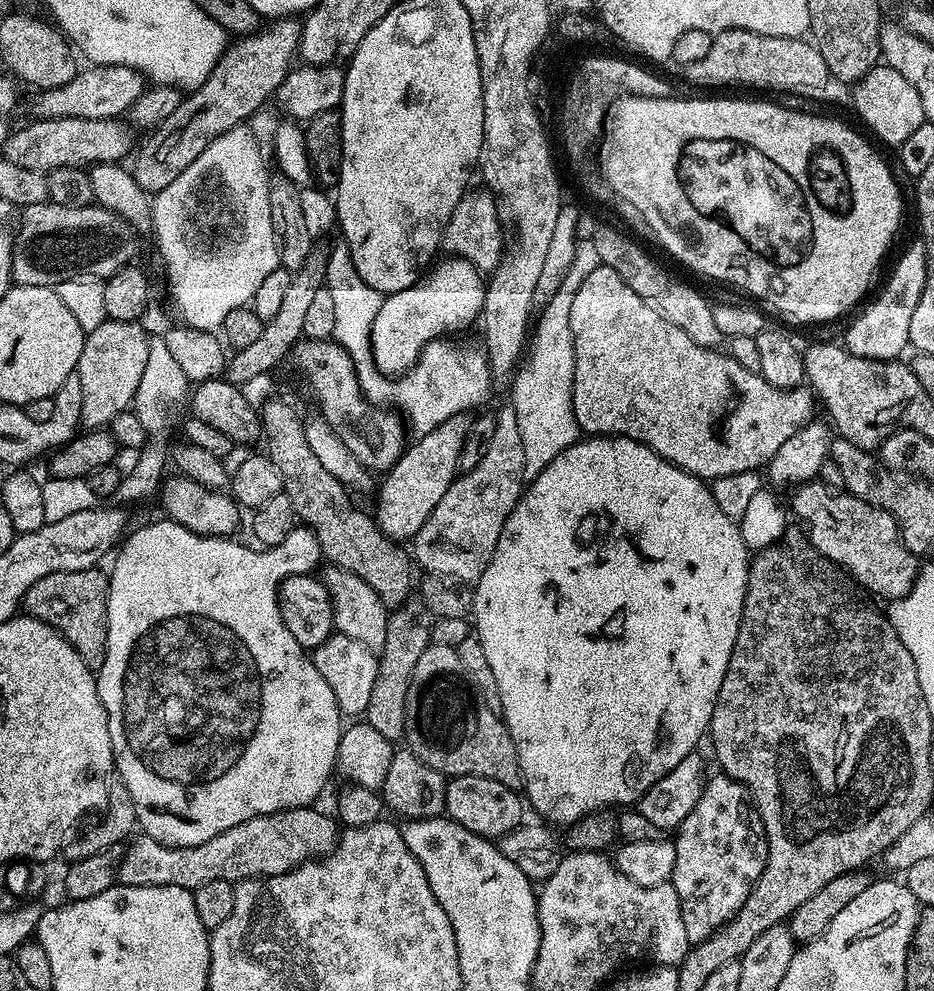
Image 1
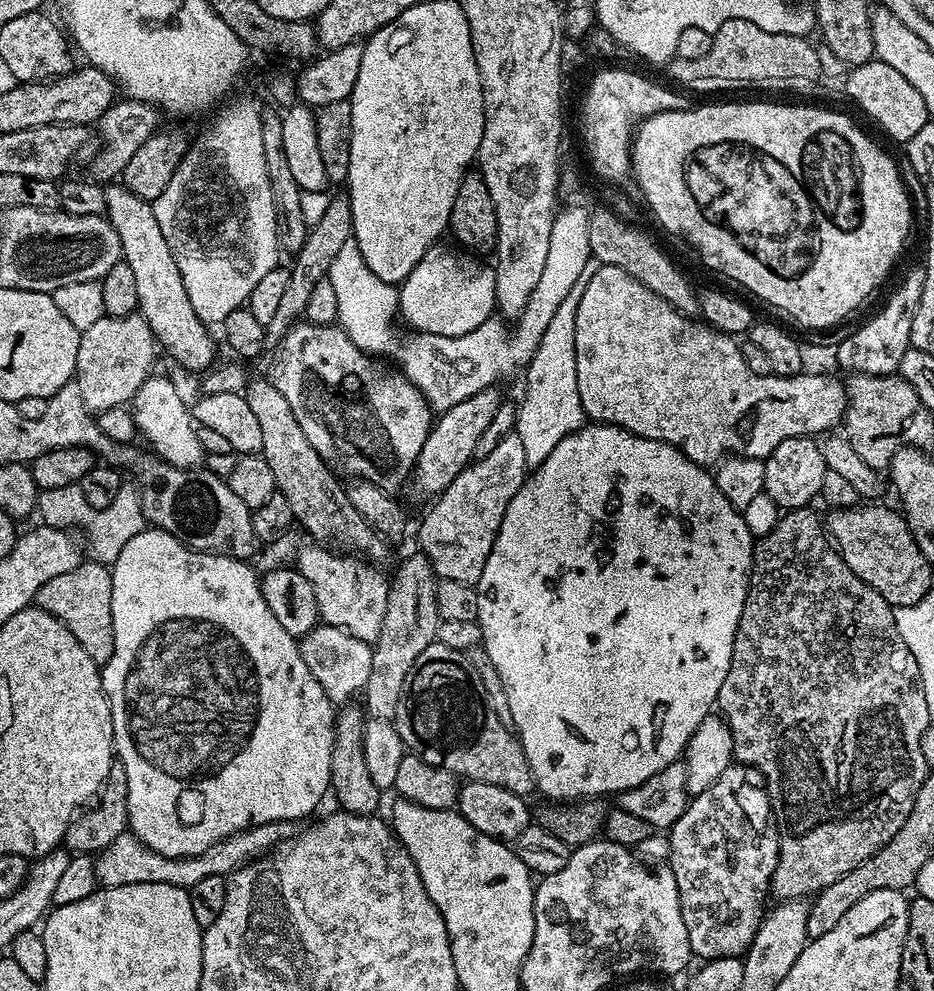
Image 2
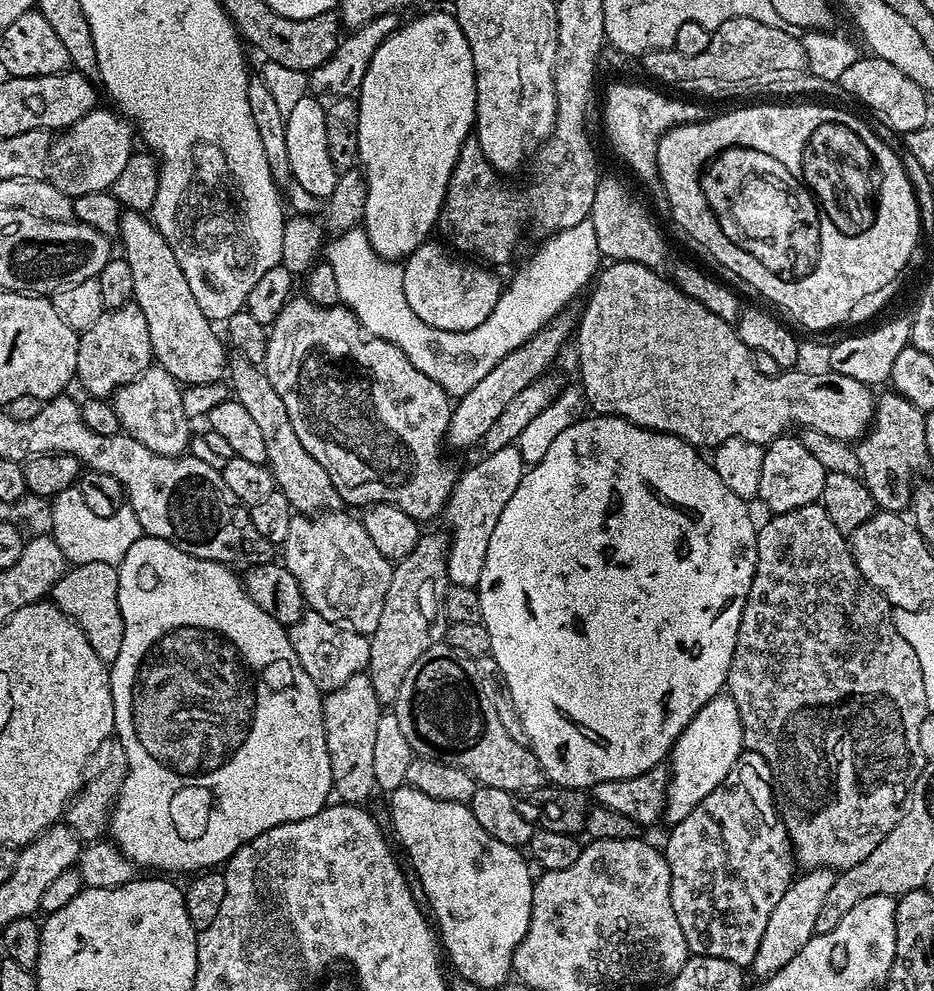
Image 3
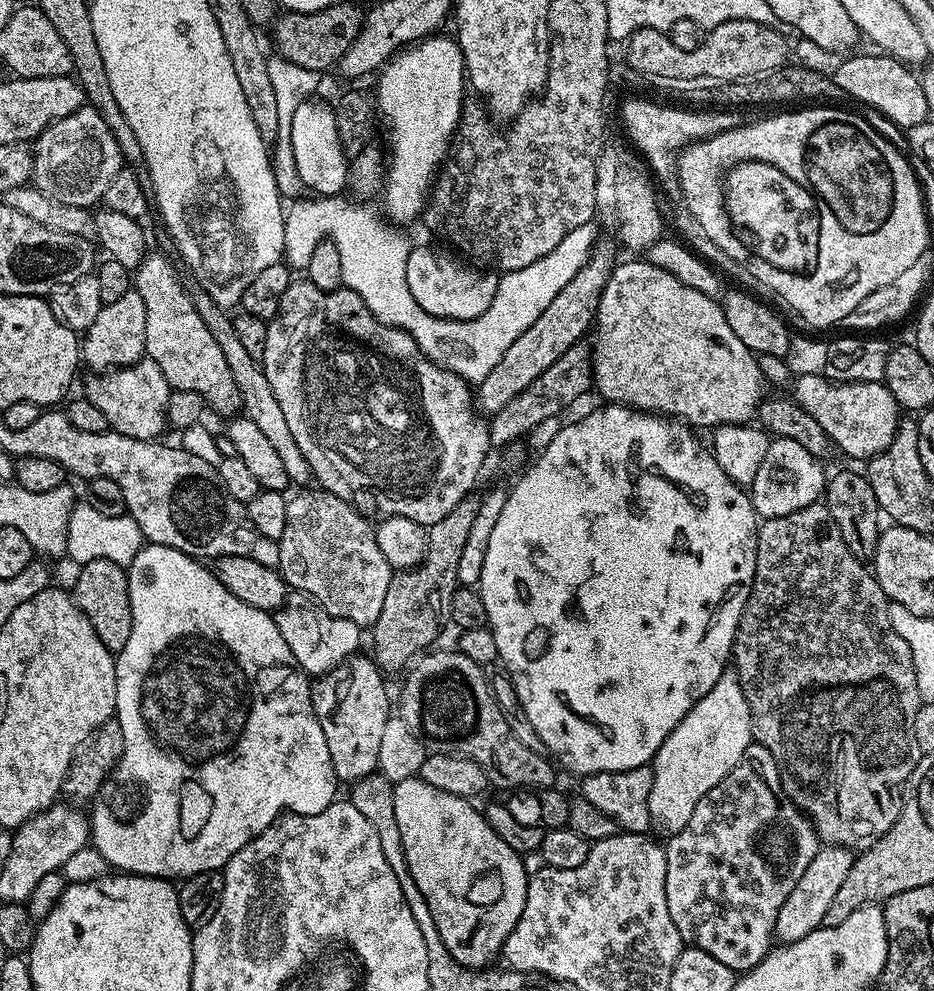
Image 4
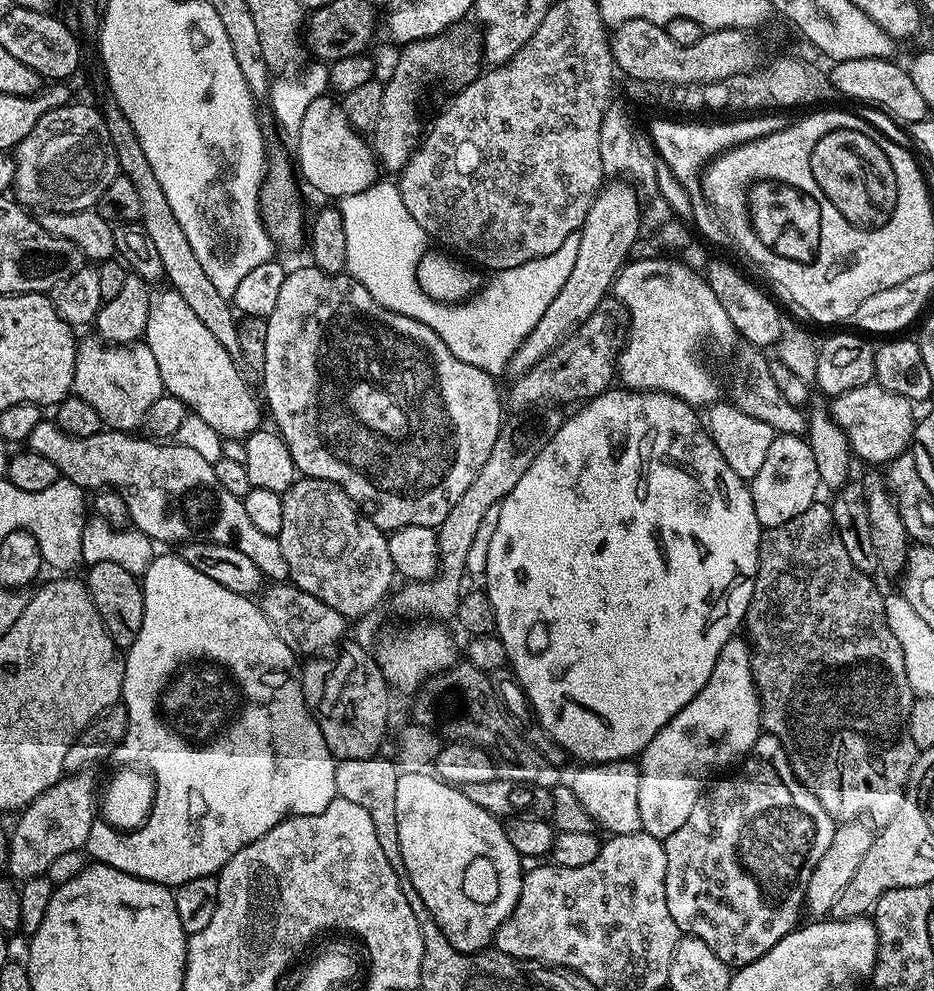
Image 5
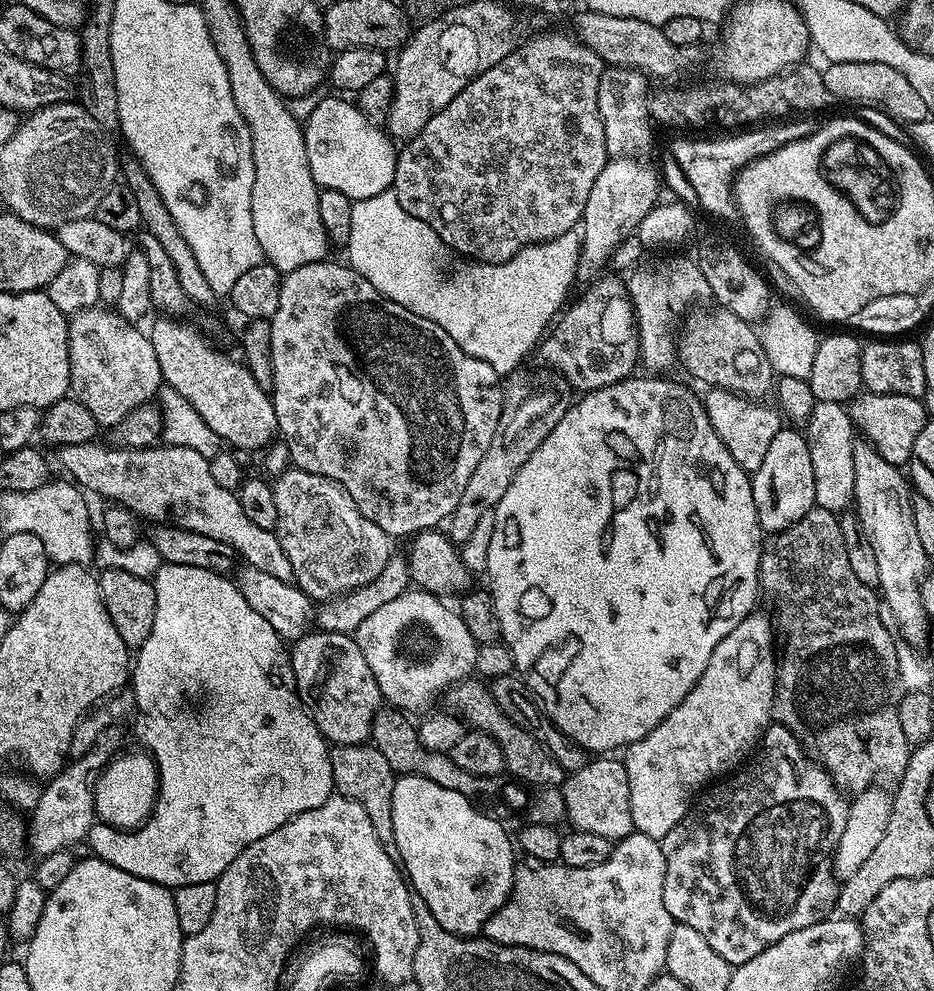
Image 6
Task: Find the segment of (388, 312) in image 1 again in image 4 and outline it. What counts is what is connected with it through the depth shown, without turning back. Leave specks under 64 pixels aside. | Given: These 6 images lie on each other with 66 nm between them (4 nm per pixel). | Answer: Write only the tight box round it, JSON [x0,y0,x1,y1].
[406,252,500,320]

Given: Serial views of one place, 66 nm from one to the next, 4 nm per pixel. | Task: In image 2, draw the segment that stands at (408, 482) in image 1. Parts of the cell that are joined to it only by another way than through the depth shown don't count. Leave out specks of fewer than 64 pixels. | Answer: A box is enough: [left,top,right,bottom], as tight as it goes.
[410,386,502,498]

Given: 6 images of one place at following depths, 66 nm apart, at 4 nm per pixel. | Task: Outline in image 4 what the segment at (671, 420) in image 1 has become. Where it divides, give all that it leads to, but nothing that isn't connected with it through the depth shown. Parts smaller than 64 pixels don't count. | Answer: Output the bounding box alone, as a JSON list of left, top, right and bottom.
[590,258,902,462]

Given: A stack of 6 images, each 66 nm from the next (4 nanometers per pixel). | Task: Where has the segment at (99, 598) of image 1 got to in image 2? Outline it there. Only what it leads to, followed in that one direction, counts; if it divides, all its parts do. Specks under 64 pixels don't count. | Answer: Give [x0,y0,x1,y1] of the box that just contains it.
[34,558,114,665]

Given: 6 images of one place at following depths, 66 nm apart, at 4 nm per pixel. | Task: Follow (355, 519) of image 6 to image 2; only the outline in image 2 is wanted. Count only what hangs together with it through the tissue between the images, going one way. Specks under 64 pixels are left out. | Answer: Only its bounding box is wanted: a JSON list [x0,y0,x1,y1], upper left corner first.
[294,542,389,644]

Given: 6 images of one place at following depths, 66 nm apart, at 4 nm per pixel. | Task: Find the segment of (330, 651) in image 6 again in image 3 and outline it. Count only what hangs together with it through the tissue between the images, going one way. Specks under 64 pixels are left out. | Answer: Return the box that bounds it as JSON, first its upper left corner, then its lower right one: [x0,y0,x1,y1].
[324,674,382,805]

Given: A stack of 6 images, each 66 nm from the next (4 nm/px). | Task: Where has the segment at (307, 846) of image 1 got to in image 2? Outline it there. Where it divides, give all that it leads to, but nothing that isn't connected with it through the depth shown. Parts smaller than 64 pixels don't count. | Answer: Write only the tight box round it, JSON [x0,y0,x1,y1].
[94,820,293,889]

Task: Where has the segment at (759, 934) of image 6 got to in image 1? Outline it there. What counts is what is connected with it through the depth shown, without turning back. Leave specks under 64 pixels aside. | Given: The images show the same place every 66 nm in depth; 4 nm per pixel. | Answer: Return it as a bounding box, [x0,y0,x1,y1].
[670,774,768,944]

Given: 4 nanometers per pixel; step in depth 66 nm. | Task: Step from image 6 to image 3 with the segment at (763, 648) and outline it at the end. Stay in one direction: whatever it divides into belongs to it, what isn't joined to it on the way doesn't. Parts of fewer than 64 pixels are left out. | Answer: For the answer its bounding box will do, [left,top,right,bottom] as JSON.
[663,696,745,825]

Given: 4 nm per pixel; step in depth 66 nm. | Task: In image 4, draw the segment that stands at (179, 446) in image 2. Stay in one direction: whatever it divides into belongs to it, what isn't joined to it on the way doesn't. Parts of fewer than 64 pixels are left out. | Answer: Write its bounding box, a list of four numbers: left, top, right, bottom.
[83,358,170,440]

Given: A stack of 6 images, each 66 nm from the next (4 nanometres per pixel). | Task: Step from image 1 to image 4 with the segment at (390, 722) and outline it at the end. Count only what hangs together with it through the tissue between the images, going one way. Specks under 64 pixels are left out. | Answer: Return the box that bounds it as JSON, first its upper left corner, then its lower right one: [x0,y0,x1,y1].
[371,498,477,674]

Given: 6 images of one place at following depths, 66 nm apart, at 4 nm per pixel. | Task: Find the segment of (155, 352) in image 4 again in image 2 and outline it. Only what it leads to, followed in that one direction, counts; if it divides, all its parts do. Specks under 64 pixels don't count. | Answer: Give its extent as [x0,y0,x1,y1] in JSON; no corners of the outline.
[104,182,217,373]

